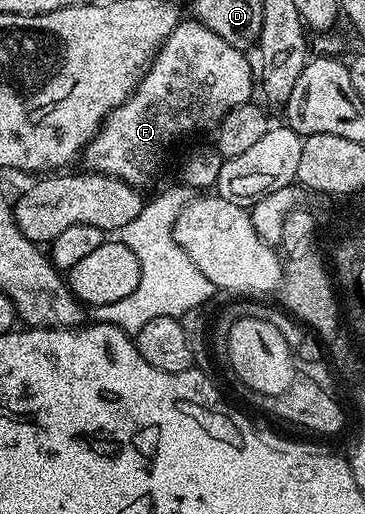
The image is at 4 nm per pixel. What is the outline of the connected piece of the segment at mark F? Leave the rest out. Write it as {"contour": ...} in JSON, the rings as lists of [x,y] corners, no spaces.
{"contour":[[[189,22],[176,24],[174,31],[162,42],[161,49],[154,54],[137,89],[119,107],[112,109],[98,132],[92,136],[84,152],[85,166],[89,170],[99,171],[101,175],[115,175],[128,185],[146,189],[162,167],[162,154],[177,139],[194,135],[197,131],[209,132],[217,128],[218,122],[229,111],[236,109],[236,105],[251,102],[253,95],[250,94],[256,91],[256,75],[250,72],[250,63],[242,56],[245,54],[239,48],[228,45],[224,37],[216,37],[216,33],[212,33],[203,23]]]}

